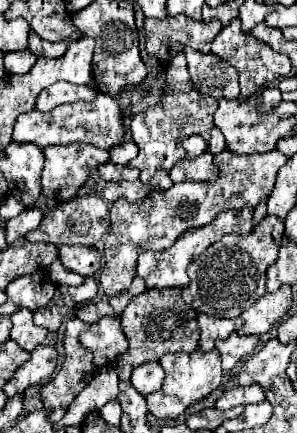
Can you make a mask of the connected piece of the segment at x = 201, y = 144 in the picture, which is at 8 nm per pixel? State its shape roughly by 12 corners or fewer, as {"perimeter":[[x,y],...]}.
{"perimeter":[[202,136],[184,140],[188,158],[196,158],[208,150]]}

